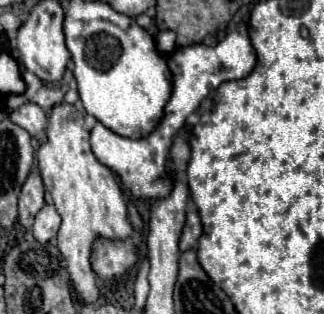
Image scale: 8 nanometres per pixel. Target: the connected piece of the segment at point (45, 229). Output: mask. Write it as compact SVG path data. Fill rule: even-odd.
M44 206L38 214L36 214L36 220L34 220L34 226L32 226L32 234L38 242L48 242L50 238L56 236L60 228L60 216L56 214L54 206Z

